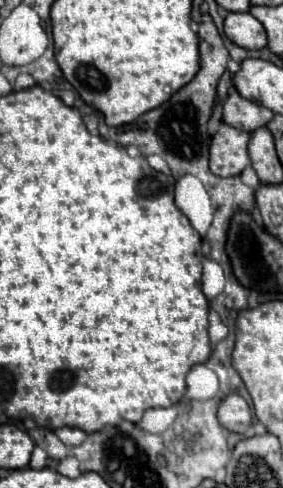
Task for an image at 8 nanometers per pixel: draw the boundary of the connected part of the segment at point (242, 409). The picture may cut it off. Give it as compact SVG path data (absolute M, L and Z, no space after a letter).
M229 394L219 404L217 420L229 432L243 434L251 426L251 410L249 410L249 404L239 394Z

